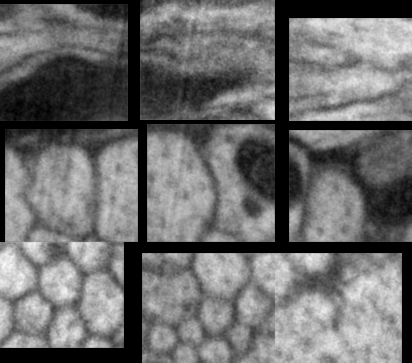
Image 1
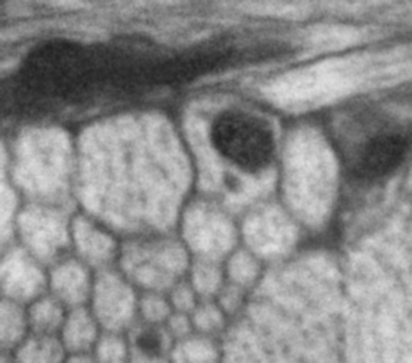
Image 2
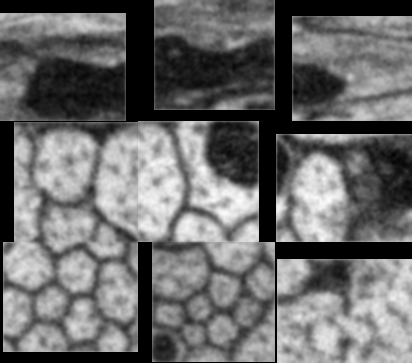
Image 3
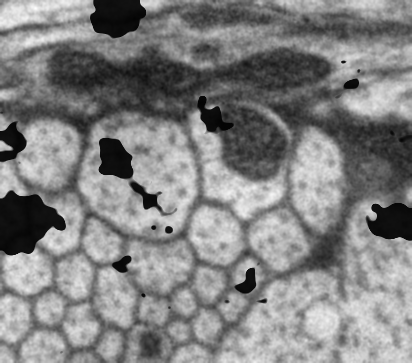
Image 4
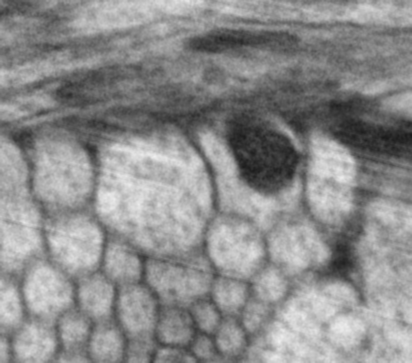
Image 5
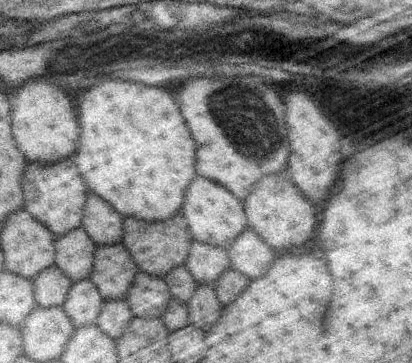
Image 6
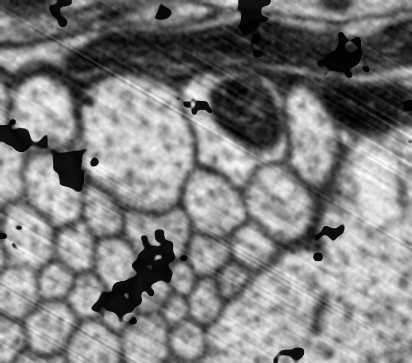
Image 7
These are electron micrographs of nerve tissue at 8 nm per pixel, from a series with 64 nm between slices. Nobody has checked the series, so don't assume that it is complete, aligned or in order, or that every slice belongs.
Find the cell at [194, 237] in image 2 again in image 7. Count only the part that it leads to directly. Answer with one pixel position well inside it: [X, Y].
[216, 207]

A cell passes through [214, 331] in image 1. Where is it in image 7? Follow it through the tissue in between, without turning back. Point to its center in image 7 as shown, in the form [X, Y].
[208, 256]

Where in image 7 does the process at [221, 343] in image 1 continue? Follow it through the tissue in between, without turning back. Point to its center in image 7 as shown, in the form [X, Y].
[205, 303]

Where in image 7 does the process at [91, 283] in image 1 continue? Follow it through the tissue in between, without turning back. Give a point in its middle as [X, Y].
[116, 262]

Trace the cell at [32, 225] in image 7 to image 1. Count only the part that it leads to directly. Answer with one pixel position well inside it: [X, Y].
[9, 275]

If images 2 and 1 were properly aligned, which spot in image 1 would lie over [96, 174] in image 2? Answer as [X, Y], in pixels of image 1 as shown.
[112, 195]

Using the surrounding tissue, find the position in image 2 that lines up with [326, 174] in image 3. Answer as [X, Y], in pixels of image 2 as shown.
[312, 135]

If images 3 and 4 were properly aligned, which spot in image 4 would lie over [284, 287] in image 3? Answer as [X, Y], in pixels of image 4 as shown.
[282, 270]

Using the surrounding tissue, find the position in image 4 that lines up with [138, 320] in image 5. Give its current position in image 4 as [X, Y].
[114, 294]

